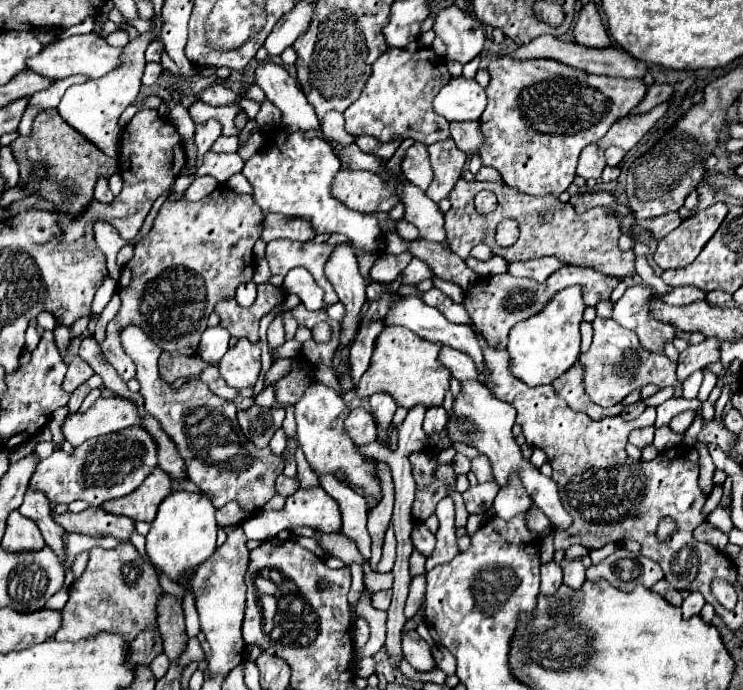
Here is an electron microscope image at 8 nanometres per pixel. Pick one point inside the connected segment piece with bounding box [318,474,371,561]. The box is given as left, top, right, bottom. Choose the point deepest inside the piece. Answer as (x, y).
(353, 508)

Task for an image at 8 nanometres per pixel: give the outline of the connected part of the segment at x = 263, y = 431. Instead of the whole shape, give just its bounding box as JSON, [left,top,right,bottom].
[237,405,285,447]

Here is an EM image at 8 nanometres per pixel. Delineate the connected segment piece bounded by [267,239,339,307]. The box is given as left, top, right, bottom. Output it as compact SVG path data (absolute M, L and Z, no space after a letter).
M277 239L267 243L267 261L273 275L287 275L287 271L291 271L293 267L305 267L313 275L315 283L325 291L323 301L325 307L329 307L339 301L333 285L325 277L325 263L333 249L335 245L329 243L295 243L287 239Z

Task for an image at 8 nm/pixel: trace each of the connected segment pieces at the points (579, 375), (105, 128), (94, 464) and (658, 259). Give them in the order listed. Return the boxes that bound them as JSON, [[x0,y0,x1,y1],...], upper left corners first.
[[555,363,623,419],[57,15,163,159],[29,427,157,507],[653,203,727,271]]

